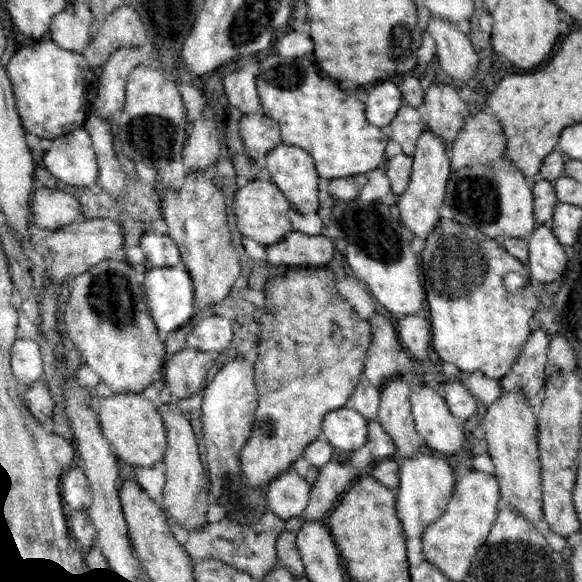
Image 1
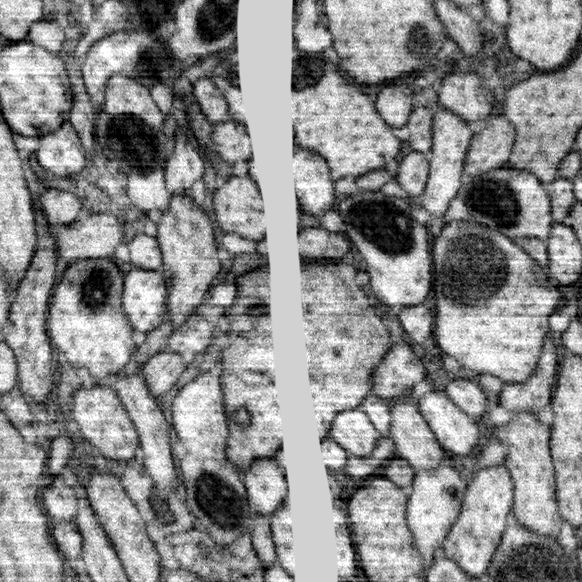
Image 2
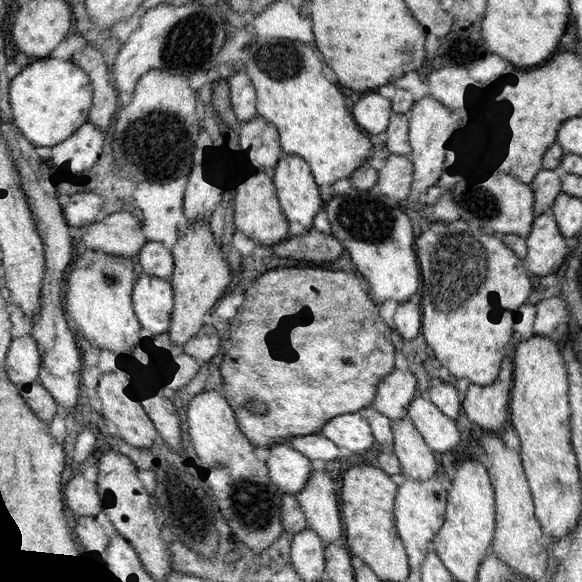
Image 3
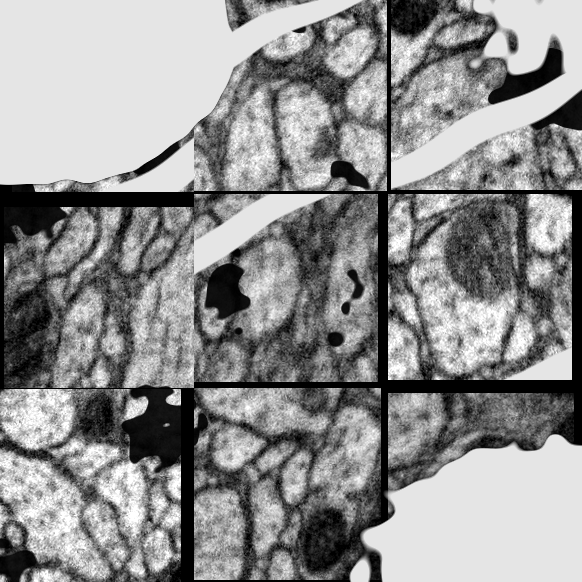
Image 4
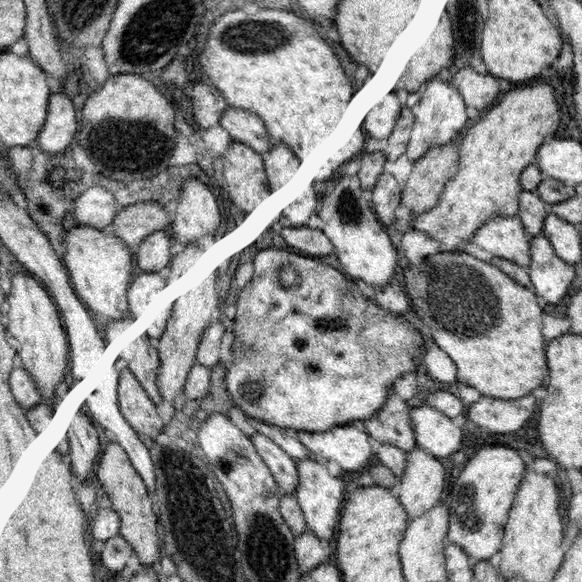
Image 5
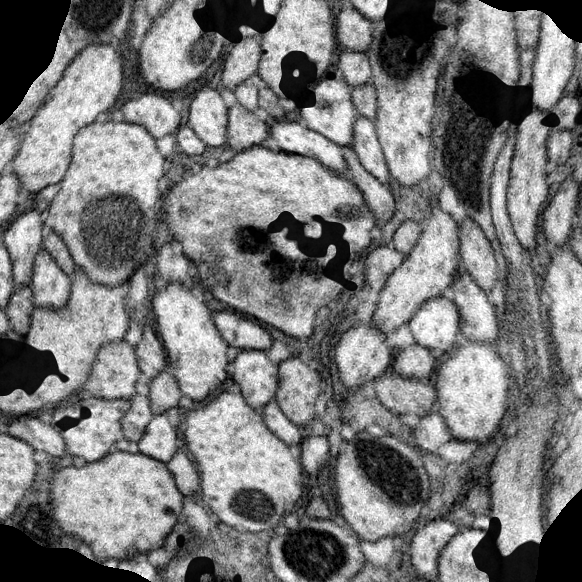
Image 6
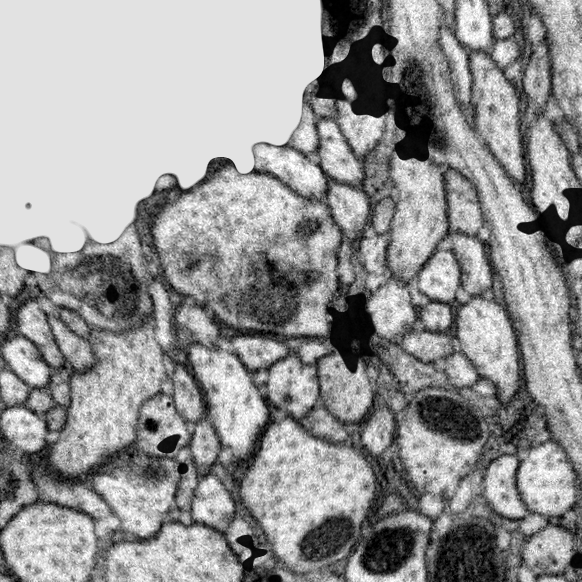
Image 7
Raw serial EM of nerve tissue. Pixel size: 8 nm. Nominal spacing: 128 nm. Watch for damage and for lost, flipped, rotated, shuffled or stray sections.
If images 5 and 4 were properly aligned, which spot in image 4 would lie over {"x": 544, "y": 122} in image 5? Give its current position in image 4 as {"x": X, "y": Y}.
{"x": 3, "y": 484}

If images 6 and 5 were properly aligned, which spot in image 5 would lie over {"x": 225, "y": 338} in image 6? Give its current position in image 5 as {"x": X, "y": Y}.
{"x": 324, "y": 233}

